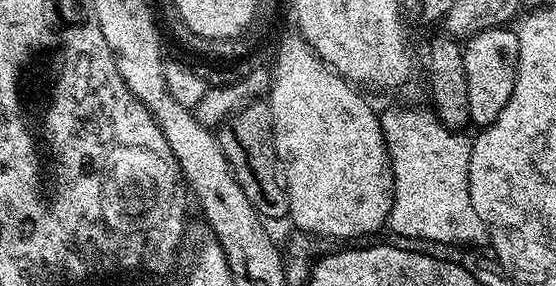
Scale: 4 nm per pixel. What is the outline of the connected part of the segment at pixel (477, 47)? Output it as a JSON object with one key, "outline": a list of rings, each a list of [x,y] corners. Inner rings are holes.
{"outline":[[[512,27],[481,29],[467,38],[464,50],[466,67],[466,95],[468,96],[468,120],[476,127],[487,127],[502,115],[502,107],[510,99],[516,82],[518,59],[518,35]]]}

